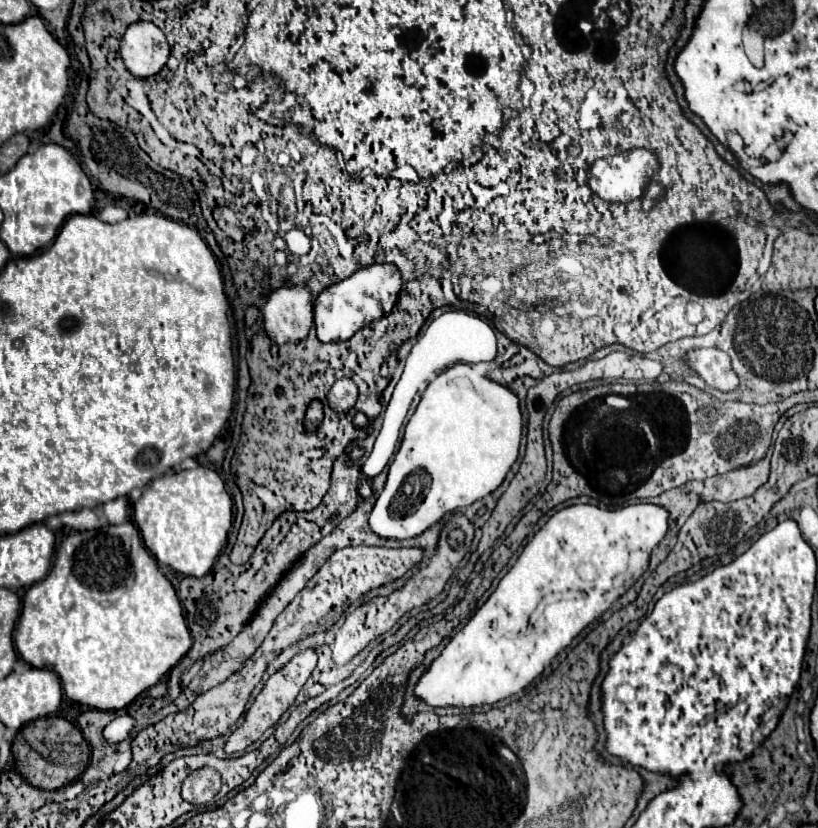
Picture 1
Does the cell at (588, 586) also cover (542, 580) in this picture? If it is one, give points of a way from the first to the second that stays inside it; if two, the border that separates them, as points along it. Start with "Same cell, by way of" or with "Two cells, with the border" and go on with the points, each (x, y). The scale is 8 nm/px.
Same cell, by way of (581, 584), (554, 586)

